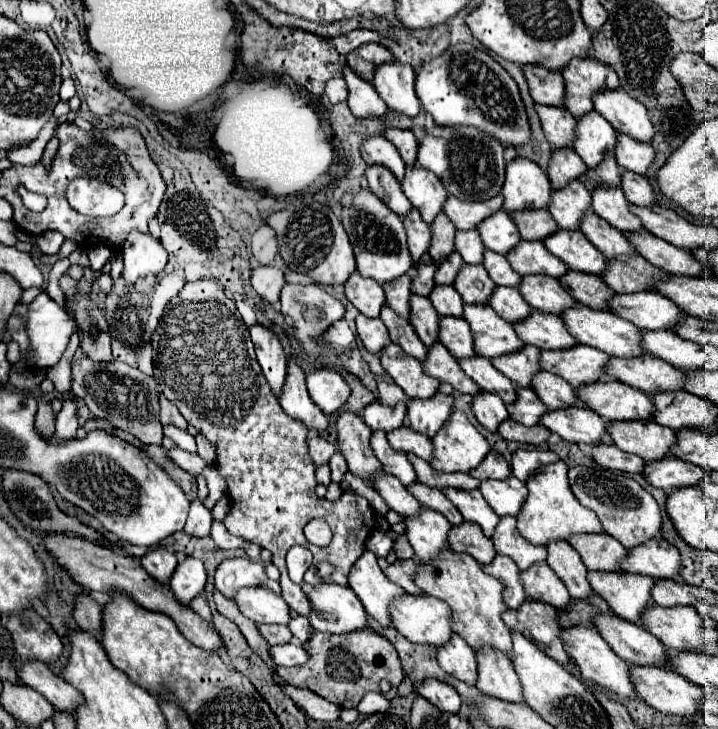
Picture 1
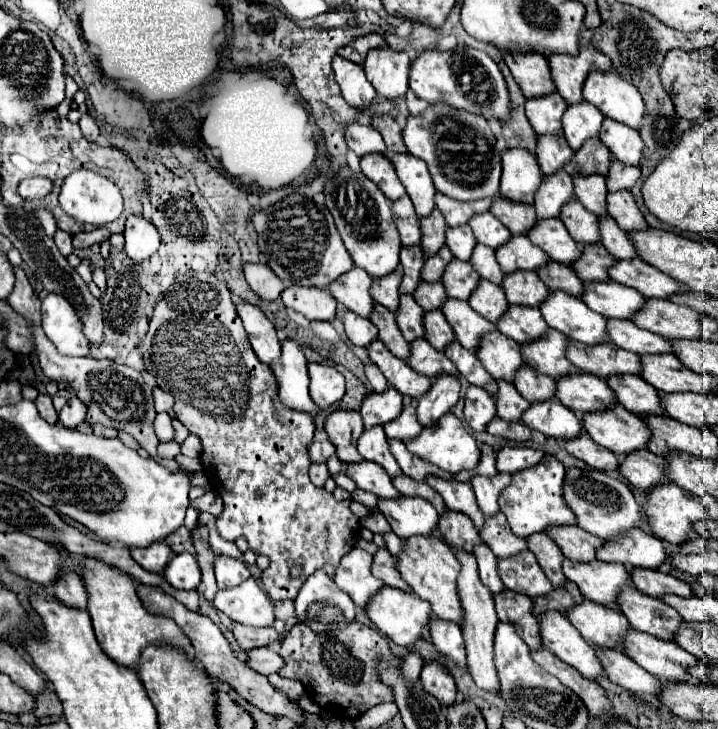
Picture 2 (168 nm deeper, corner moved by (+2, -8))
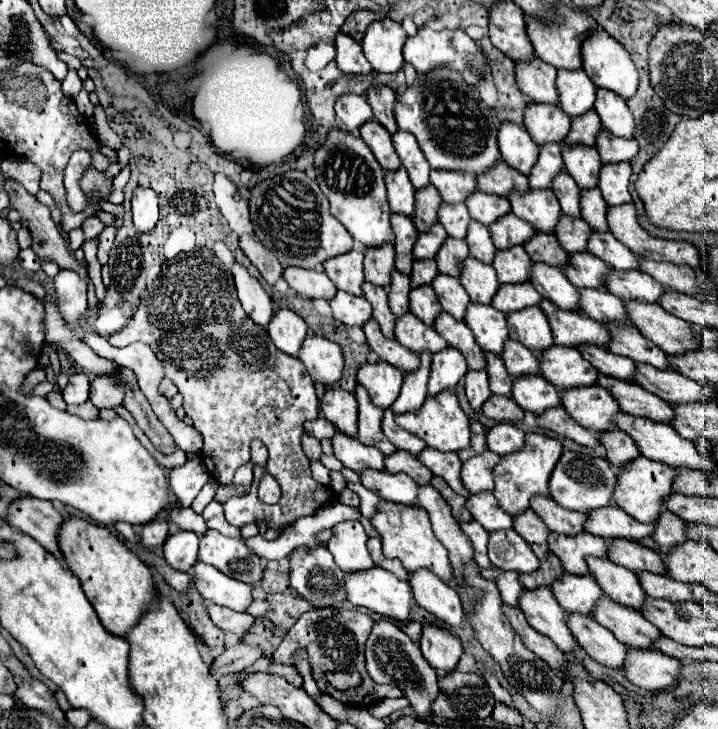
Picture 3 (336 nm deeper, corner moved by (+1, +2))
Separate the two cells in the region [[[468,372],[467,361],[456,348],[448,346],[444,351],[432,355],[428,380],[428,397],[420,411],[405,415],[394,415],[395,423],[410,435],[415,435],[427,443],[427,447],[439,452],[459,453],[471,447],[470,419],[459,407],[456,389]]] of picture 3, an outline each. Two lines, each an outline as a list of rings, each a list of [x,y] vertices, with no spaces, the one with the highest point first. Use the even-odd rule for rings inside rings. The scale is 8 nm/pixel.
[[[448,346],[436,352],[430,364],[428,397],[436,397],[445,390],[456,391],[467,372],[467,361],[456,348]]]
[[[445,390],[436,397],[427,397],[420,411],[405,415],[394,415],[395,423],[410,435],[415,435],[427,443],[427,447],[435,448],[439,452],[459,453],[471,447],[470,419],[459,407],[456,391]]]

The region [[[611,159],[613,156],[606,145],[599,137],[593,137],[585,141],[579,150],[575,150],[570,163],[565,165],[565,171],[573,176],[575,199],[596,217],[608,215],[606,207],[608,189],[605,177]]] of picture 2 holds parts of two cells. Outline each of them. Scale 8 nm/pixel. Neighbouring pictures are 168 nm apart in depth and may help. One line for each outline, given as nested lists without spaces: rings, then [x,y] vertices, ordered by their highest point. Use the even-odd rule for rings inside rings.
[[[593,137],[585,141],[579,150],[574,151],[570,163],[565,165],[565,171],[571,176],[597,174],[606,177],[611,159],[613,156],[606,145],[599,140],[599,137]]]
[[[590,174],[587,176],[573,176],[575,187],[575,199],[578,199],[586,210],[597,216],[605,217],[608,215],[606,198],[608,189],[605,177]]]

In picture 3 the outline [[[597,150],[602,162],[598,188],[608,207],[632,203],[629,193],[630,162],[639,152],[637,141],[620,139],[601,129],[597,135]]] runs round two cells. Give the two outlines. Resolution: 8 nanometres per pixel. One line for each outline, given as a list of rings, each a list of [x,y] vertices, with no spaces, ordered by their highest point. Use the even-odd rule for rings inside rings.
[[[601,129],[597,135],[597,150],[601,157],[602,165],[630,163],[637,157],[639,146],[634,139],[624,140]]]
[[[630,163],[601,165],[598,188],[608,207],[633,202],[629,193],[631,173]]]

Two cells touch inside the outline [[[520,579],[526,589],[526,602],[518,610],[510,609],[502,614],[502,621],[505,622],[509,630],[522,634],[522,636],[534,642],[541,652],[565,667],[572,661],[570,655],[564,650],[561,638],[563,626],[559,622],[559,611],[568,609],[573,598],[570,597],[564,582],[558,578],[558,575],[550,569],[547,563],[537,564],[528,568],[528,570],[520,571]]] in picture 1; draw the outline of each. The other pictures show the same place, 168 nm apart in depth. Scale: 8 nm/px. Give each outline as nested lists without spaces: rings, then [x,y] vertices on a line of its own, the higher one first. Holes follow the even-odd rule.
[[[547,563],[537,564],[520,571],[522,585],[526,589],[527,599],[555,606],[561,611],[571,606],[572,599],[564,582],[558,578]]]
[[[526,599],[518,610],[508,610],[502,614],[502,621],[509,630],[518,632],[534,642],[541,652],[565,667],[571,658],[564,650],[561,634],[563,626],[559,622],[559,611],[555,606]]]

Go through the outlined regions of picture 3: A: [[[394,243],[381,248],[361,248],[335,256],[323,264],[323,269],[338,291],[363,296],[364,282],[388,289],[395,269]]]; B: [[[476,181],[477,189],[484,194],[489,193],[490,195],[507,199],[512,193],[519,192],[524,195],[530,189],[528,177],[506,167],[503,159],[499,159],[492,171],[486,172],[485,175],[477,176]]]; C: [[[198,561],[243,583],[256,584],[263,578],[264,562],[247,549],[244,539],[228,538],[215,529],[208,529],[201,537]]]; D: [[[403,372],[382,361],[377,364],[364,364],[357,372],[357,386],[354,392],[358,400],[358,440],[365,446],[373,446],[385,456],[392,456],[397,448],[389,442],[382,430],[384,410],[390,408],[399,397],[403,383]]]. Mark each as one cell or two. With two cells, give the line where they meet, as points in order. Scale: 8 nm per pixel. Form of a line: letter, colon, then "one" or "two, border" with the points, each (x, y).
A: two, border (363, 248), (363, 278), (365, 280)
B: one
C: one
D: two, border (358, 383), (368, 394), (369, 398), (383, 410)

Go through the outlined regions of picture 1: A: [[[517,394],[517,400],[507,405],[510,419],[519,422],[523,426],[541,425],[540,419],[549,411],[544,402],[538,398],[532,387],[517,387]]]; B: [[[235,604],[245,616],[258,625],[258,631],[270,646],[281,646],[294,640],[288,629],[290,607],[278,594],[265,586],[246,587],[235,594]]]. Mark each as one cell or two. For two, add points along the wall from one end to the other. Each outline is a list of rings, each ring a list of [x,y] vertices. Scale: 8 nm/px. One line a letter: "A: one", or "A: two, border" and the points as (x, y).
A: one
B: two, border (258, 625), (260, 623), (277, 623), (287, 626)

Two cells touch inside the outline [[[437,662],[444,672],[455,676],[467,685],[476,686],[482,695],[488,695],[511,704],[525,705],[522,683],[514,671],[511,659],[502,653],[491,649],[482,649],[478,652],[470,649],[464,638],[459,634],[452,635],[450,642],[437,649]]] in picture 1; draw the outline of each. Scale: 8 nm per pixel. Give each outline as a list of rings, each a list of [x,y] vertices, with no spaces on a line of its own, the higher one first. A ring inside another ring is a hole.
[[[459,634],[452,635],[448,644],[437,649],[437,662],[444,672],[475,686],[478,680],[477,656]]]
[[[491,649],[475,652],[478,662],[476,689],[511,704],[525,705],[522,683],[514,671],[511,659]]]

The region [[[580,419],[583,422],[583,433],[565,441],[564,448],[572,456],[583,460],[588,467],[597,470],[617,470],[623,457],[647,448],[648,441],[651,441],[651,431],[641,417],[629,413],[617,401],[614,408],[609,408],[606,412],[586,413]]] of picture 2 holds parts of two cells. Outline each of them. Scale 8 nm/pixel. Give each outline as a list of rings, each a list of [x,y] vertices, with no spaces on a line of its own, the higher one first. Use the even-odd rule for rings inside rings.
[[[617,401],[614,408],[606,412],[586,413],[580,419],[583,432],[620,460],[627,454],[647,448],[651,441],[651,431],[641,417],[629,413]]]
[[[586,432],[564,442],[564,448],[572,456],[583,460],[588,467],[601,471],[617,470],[619,457],[592,441]]]

